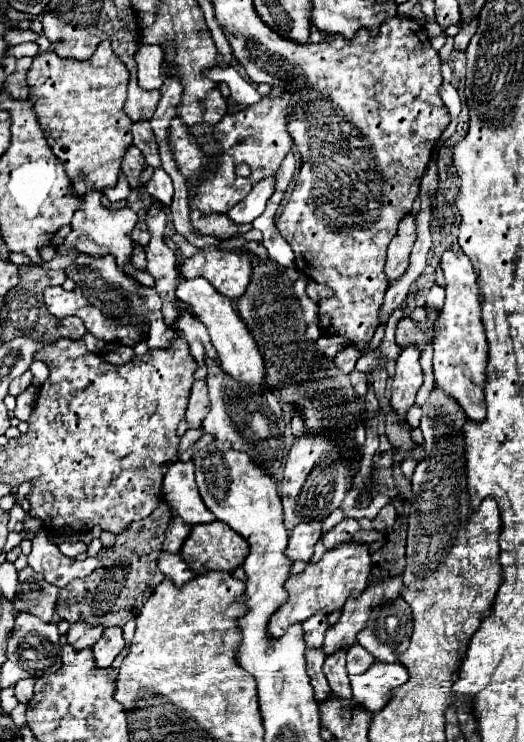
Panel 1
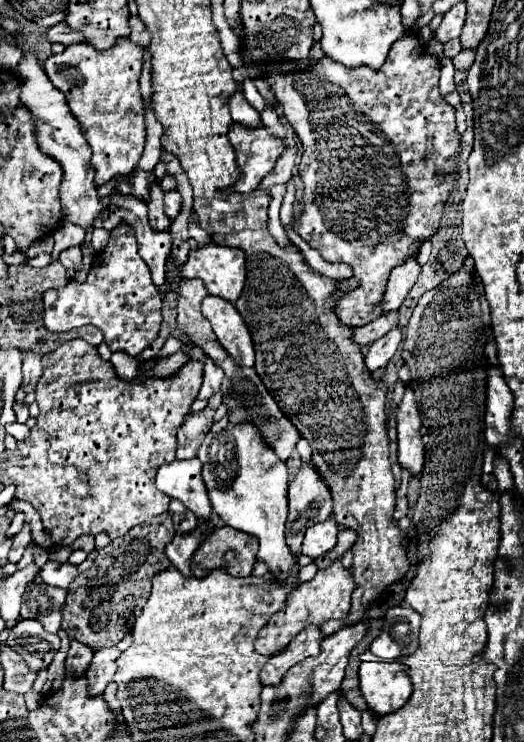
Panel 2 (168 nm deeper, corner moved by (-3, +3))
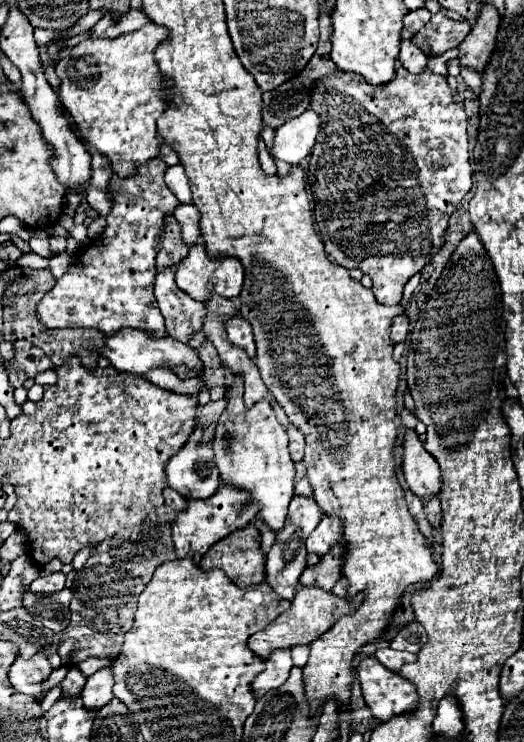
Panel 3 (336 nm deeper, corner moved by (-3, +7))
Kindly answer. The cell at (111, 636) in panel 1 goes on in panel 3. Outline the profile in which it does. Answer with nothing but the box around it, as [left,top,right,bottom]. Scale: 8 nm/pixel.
[82,667,114,711]

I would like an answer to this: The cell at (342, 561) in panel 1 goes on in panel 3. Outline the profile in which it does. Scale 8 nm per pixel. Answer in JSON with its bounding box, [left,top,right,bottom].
[248,587,362,659]

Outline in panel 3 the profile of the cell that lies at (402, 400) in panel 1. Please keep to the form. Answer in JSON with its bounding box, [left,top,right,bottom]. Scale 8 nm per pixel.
[402,431,442,505]

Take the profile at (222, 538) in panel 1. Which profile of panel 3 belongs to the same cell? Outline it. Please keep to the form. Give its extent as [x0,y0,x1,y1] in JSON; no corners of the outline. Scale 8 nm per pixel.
[200,525,266,587]

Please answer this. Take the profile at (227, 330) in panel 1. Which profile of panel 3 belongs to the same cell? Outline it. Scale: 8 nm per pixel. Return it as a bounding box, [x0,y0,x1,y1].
[226,317,256,359]

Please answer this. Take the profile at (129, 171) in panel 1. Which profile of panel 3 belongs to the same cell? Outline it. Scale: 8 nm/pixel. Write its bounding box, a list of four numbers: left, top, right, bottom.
[158,217,188,269]

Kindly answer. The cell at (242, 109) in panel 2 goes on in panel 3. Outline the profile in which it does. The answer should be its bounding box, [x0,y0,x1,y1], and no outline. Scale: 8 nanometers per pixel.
[258,141,277,175]

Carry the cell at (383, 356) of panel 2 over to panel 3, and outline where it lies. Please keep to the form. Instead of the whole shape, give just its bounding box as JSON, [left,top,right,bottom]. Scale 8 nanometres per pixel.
[392,313,408,343]

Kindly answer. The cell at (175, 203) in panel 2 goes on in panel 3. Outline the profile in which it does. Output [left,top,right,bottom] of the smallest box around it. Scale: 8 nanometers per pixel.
[174,205,200,245]

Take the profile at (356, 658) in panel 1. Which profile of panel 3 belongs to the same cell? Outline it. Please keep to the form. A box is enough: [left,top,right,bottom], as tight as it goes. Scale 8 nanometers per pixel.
[374,647,416,673]

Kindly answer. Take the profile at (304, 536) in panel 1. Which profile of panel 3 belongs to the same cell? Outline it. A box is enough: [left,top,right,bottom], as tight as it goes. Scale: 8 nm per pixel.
[306,515,340,557]

